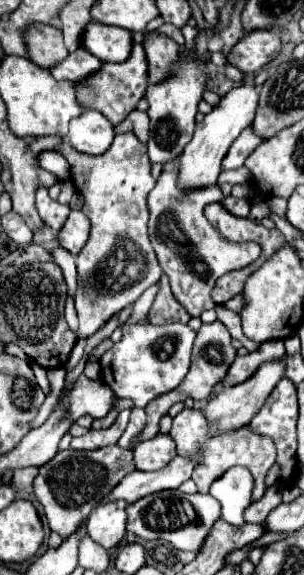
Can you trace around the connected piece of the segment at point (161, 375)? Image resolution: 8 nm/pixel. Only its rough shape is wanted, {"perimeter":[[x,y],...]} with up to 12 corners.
{"perimeter":[[124,324],[100,378],[144,408],[190,368],[186,324]]}

